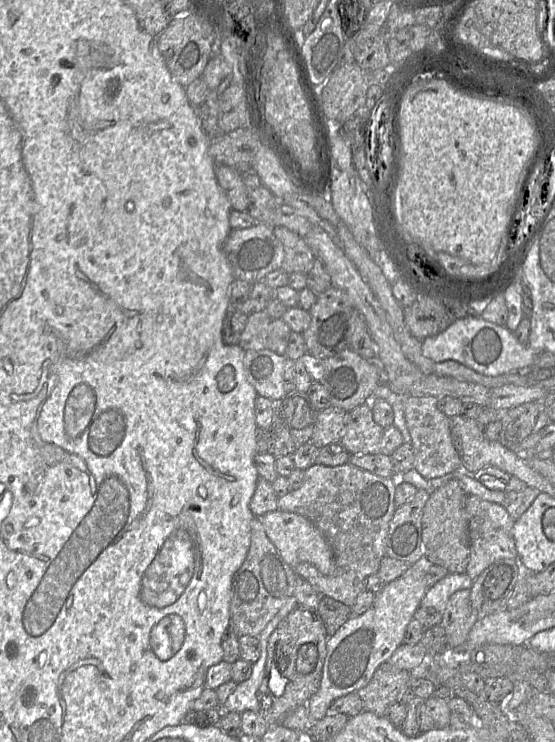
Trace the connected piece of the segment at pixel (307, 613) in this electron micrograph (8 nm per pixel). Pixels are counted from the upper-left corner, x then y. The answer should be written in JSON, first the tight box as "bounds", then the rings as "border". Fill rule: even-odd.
{"bounds":[258,606,329,726],"border":[[[297,606],[276,627],[268,639],[264,679],[258,689],[259,713],[268,726],[280,724],[294,710],[305,706],[319,689],[329,636],[326,627],[314,609]],[[277,669],[285,682],[282,696],[276,697],[268,687],[271,670]]]}

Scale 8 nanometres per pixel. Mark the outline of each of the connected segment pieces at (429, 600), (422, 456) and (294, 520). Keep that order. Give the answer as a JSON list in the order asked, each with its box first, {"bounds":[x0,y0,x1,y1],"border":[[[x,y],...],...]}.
[{"bounds":[421,573,473,614],"border":[[[466,573],[448,574],[429,588],[421,600],[421,607],[434,608],[443,614],[452,594],[470,589],[473,580]]]},{"bounds":[403,396,461,480],"border":[[[407,396],[403,398],[407,429],[411,436],[415,456],[415,469],[427,480],[461,471],[461,460],[453,445],[450,421],[439,408],[433,396]]]},{"bounds":[261,510,336,574],"border":[[[281,510],[268,512],[261,517],[266,535],[276,547],[283,560],[292,568],[300,563],[312,564],[321,574],[334,574],[336,564],[332,550],[321,532],[305,517]]]}]

